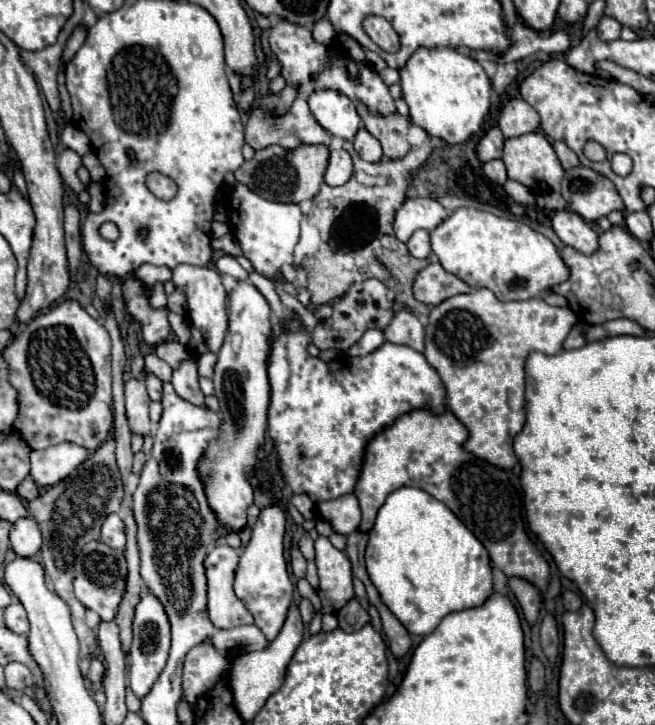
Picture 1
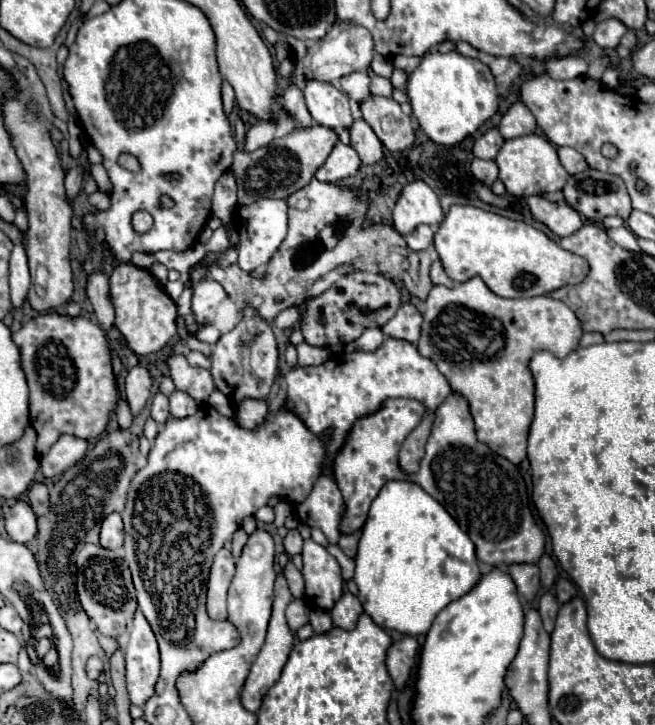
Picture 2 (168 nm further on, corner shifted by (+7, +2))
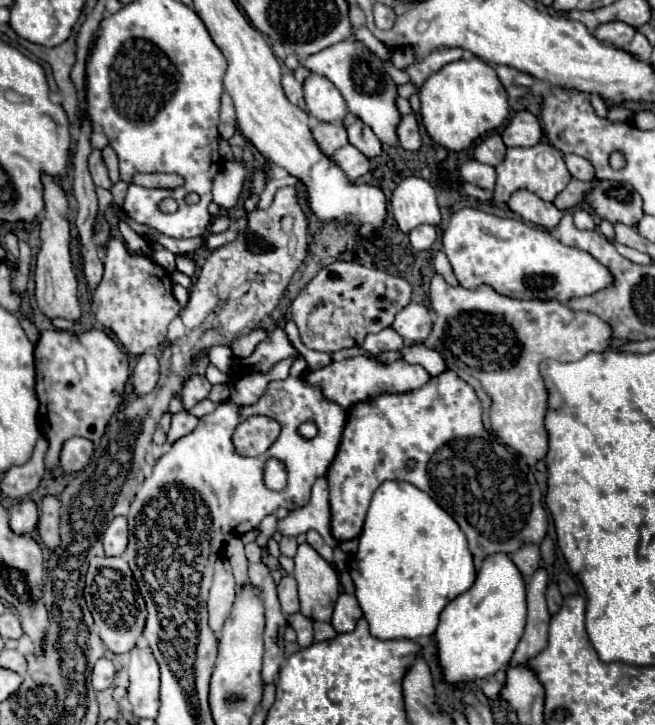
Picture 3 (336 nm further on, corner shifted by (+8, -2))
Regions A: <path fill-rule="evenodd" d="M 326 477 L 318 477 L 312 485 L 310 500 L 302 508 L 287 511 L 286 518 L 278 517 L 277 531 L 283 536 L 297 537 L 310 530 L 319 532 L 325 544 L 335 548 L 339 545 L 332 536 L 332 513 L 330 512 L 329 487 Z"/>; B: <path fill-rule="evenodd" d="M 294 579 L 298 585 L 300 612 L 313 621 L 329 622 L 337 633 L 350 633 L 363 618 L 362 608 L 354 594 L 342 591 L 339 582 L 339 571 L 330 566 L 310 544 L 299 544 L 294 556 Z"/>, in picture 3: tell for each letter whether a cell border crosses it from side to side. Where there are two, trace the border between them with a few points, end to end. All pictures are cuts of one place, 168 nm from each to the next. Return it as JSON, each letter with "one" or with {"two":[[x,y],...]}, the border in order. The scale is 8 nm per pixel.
{"A":"one","B":{"two":[[341,590],[333,605],[331,622]]}}

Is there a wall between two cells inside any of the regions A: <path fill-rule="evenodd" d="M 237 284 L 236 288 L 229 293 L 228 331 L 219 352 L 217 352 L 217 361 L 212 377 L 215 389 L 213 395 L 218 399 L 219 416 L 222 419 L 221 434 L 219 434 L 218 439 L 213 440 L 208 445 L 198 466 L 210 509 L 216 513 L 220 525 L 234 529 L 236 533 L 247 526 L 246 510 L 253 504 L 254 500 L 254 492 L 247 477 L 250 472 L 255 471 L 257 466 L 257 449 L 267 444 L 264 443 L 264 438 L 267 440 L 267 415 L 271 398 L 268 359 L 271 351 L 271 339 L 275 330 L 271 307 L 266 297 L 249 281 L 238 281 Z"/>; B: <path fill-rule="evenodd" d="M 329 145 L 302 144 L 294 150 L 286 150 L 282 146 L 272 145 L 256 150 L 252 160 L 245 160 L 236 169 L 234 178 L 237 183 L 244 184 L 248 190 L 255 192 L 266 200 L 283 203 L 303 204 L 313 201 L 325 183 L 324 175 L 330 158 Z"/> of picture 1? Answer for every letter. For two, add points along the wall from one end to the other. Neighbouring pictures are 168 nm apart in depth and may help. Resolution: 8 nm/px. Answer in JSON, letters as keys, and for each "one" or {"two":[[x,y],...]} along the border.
{"A":"one","B":"one"}

